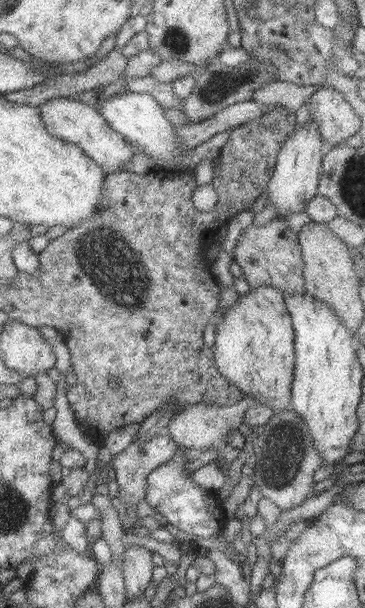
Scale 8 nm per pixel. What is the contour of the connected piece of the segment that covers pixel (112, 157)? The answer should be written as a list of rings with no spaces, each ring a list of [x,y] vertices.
[[[75,97],[54,98],[39,106],[48,133],[64,141],[79,145],[107,173],[121,171],[122,165],[136,154],[130,142],[118,133],[111,123],[96,109]]]

